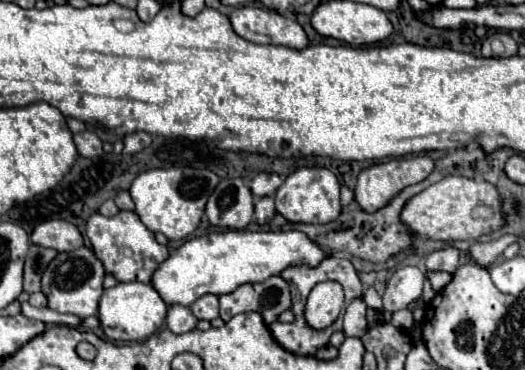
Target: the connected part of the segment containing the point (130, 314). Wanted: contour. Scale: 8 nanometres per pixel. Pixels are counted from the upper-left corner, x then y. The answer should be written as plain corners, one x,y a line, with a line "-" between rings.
119,282
117,286
105,290
99,300
99,322
101,330
109,340
119,342
131,342
131,340
143,340
149,338
165,320
167,306
157,294
157,290
151,284
143,282

